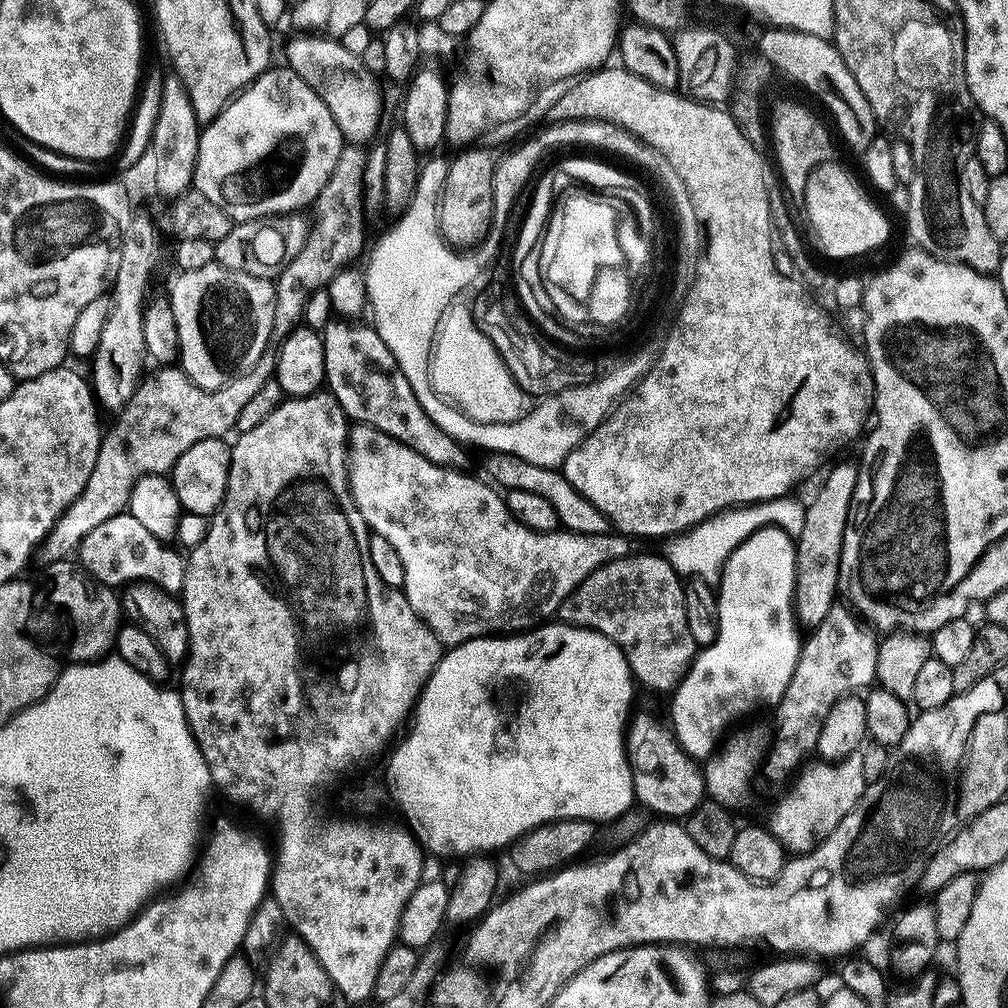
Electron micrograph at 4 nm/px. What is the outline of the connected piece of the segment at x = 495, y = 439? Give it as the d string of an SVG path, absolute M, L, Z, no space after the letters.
M432 160L423 165L420 177L416 179L416 192L407 208L399 215L400 222L389 232L380 236L380 241L367 253L368 268L363 269L364 285L368 291L368 308L371 323L376 333L386 342L394 362L406 374L414 398L426 410L428 417L446 434L459 440L465 446L477 444L483 450L509 452L534 462L534 466L560 468L565 458L599 426L613 411L614 399L603 392L599 383L579 384L561 392L553 392L543 397L540 404L529 410L520 420L505 424L483 424L474 422L462 414L453 404L443 400L434 390L430 378L432 365L432 339L444 312L459 297L463 288L475 285L480 276L480 268L488 264L487 256L472 250L461 254L448 247L440 236L436 224L436 205L440 203L440 191L448 173L449 161Z

